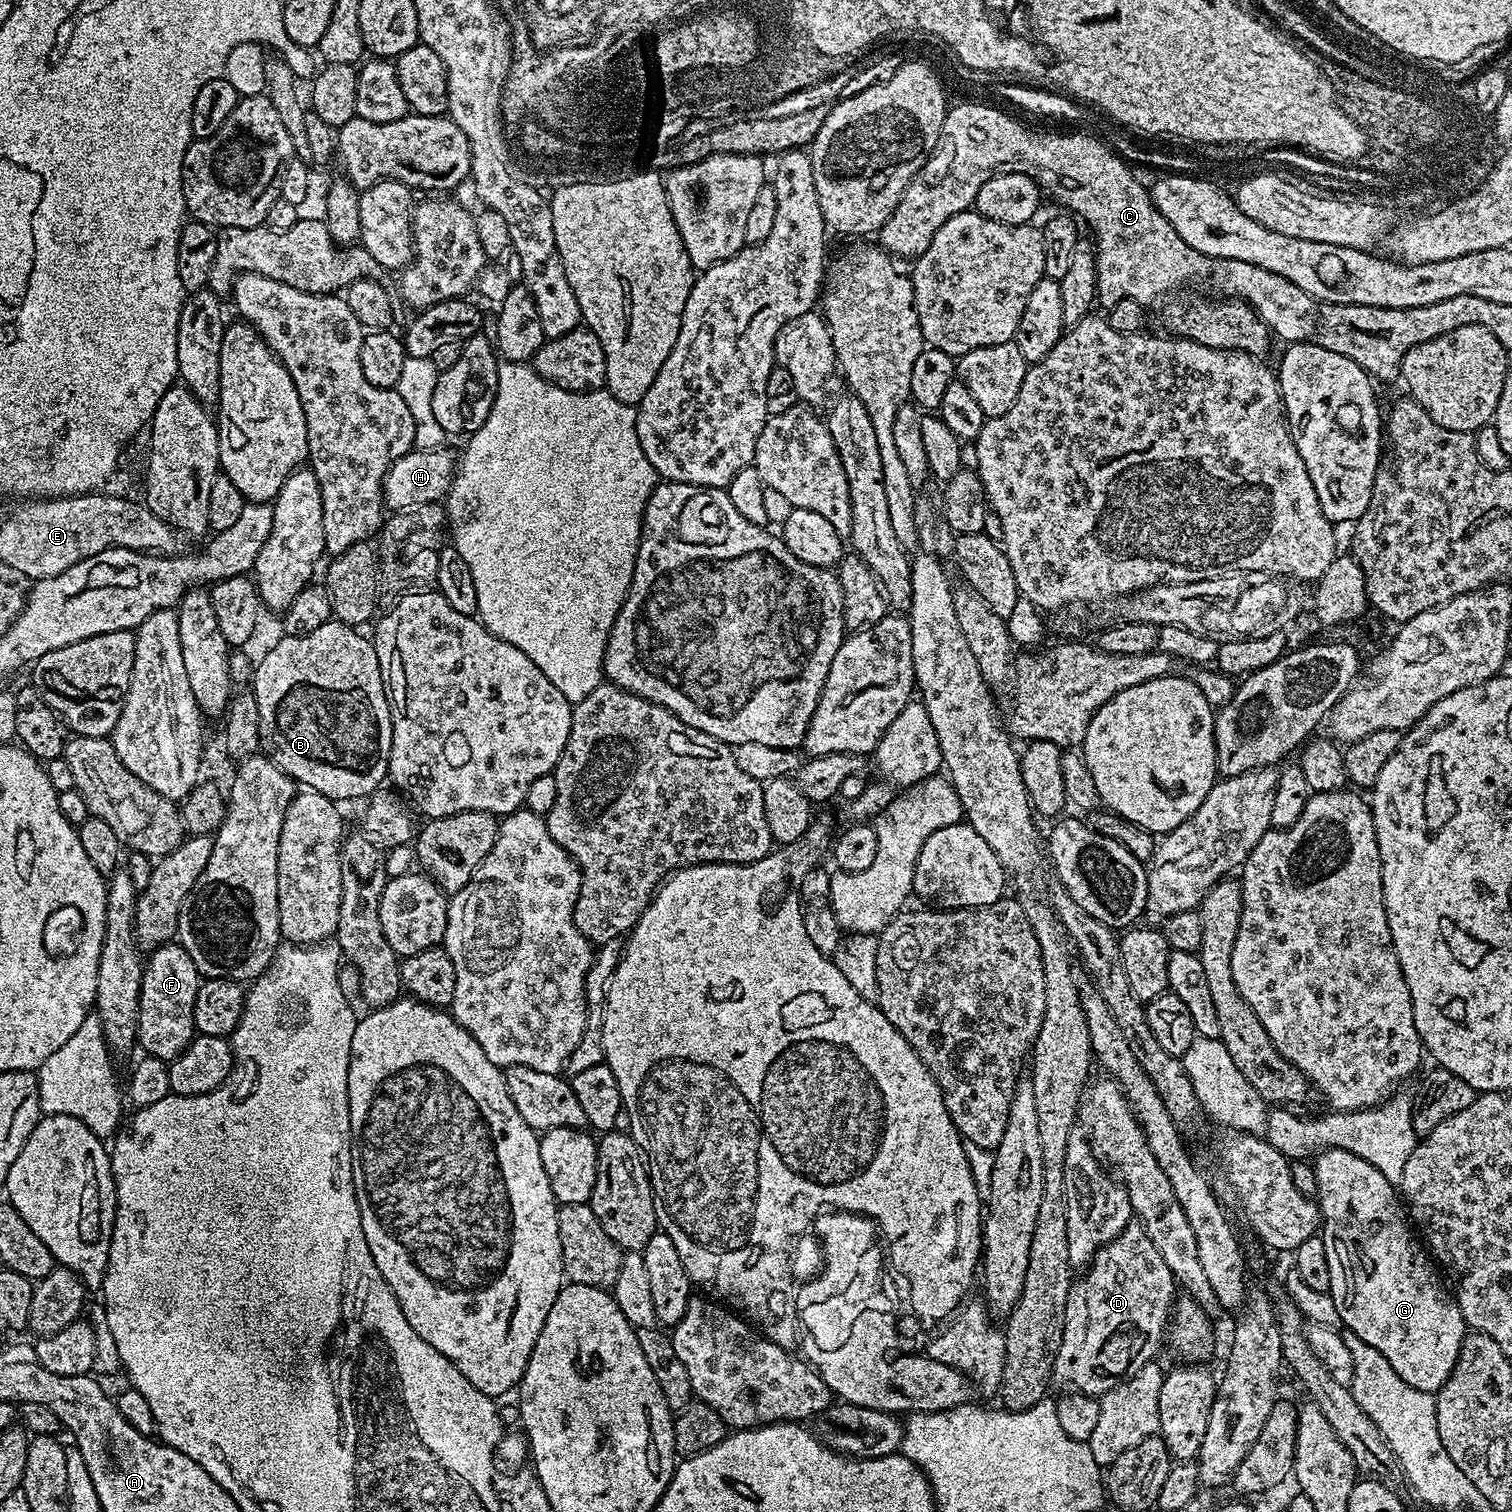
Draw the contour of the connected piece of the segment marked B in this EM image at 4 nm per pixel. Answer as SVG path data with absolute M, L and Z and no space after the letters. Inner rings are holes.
M327 620L318 630L301 636L281 635L280 641L261 658L260 664L255 665L250 681L252 697L258 702L258 718L260 719L260 746L263 755L273 760L286 775L291 776L297 785L305 789L322 794L335 802L342 800L356 800L359 796L368 798L376 789L385 783L388 774L388 755L392 745L392 705L388 703L388 690L384 686L382 670L378 662L375 643L363 636L363 631L357 630L353 625L344 624L341 620Z

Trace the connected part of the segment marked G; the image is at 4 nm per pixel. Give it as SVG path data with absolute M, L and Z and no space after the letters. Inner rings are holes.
M1323 1149L1316 1158L1313 1163L1316 1201L1320 1207L1326 1262L1330 1262L1327 1295L1332 1296L1337 1318L1344 1323L1345 1329L1362 1338L1367 1345L1374 1346L1403 1382L1409 1383L1415 1390L1433 1394L1439 1392L1458 1362L1466 1335L1462 1310L1456 1305L1455 1295L1446 1287L1425 1245L1414 1235L1395 1185L1387 1182L1370 1162L1350 1151Z

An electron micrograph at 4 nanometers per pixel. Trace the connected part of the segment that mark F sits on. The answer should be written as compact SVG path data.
M169 942L163 944L160 948L151 949L149 958L146 960L146 967L144 969L144 981L142 982L142 990L140 991L140 1013L138 1014L138 1026L136 1027L136 1039L138 1041L139 1047L144 1047L143 1051L147 1055L158 1058L159 1060L167 1060L169 1062L176 1060L182 1053L187 1050L190 1046L193 1037L197 1035L197 1030L195 1028L194 1022L194 1002L198 995L199 986L202 981L200 971L194 966L194 958L190 958L190 954L186 954L186 950L178 942Z

